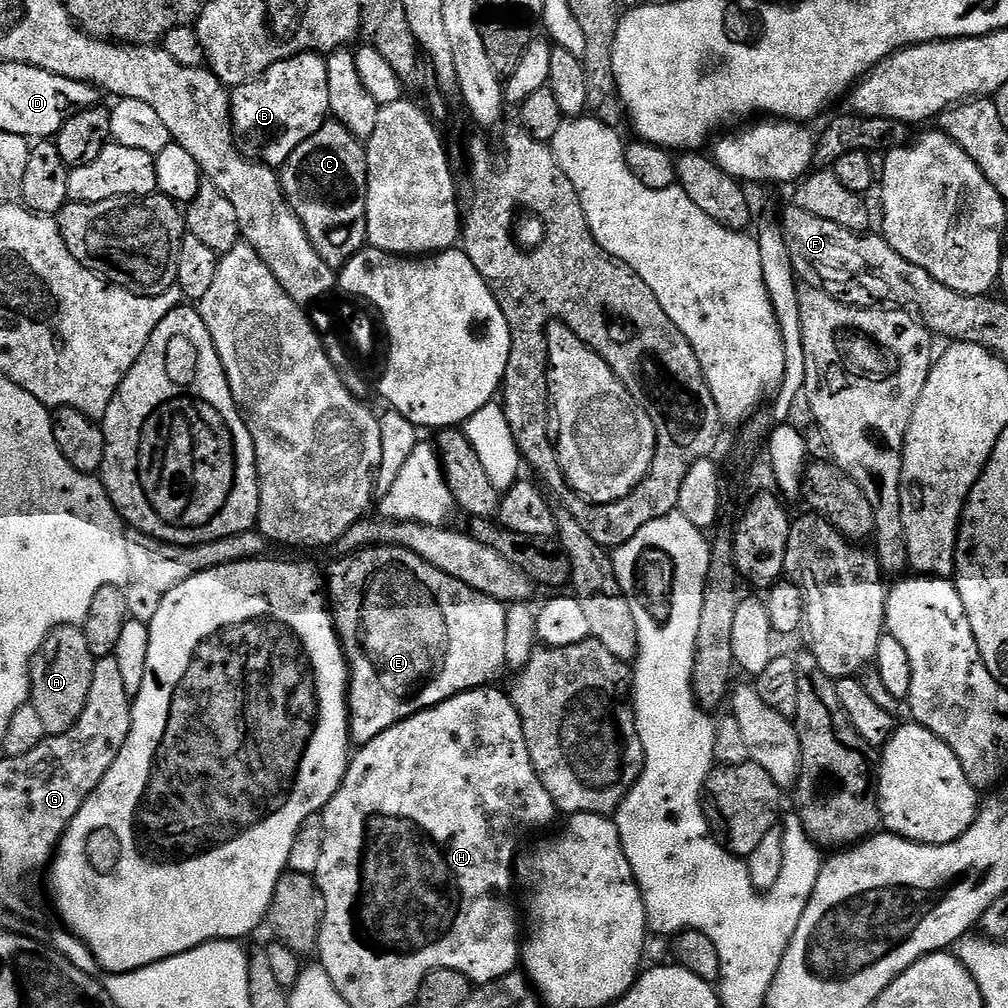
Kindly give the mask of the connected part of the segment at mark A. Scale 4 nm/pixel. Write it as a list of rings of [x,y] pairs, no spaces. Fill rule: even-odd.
[[[79,627],[55,628],[46,638],[46,642],[36,652],[32,665],[28,668],[30,677],[30,705],[37,711],[40,726],[45,737],[61,736],[78,718],[82,718],[82,710],[86,710],[86,698],[90,698],[90,678],[94,678],[94,666],[97,657],[90,654],[90,646],[86,646],[86,638]]]

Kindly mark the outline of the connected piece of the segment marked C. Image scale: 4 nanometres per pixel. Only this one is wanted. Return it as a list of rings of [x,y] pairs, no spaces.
[[[325,122],[318,134],[310,134],[294,154],[279,169],[280,185],[288,205],[302,222],[308,237],[312,239],[314,250],[334,269],[341,269],[354,254],[365,247],[368,232],[364,229],[364,211],[366,210],[365,190],[368,188],[368,154],[361,137],[353,135],[348,128],[335,122]]]

